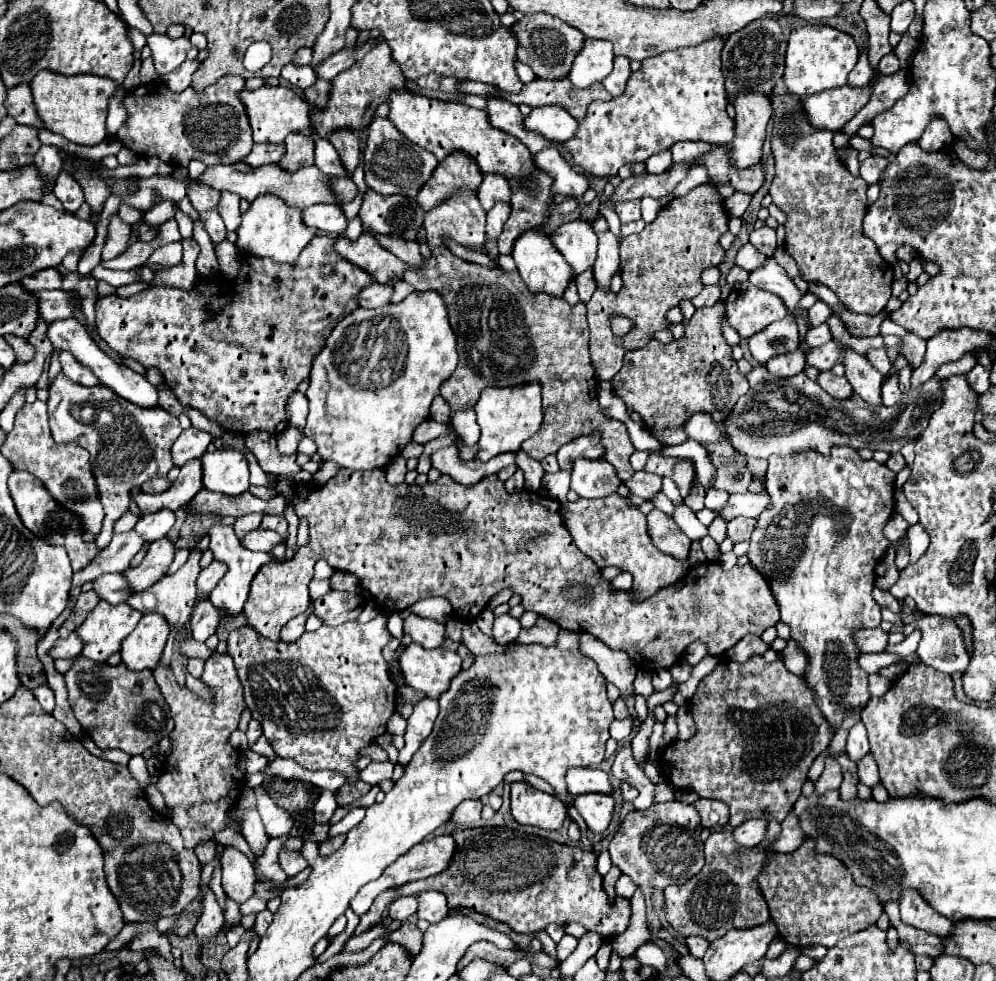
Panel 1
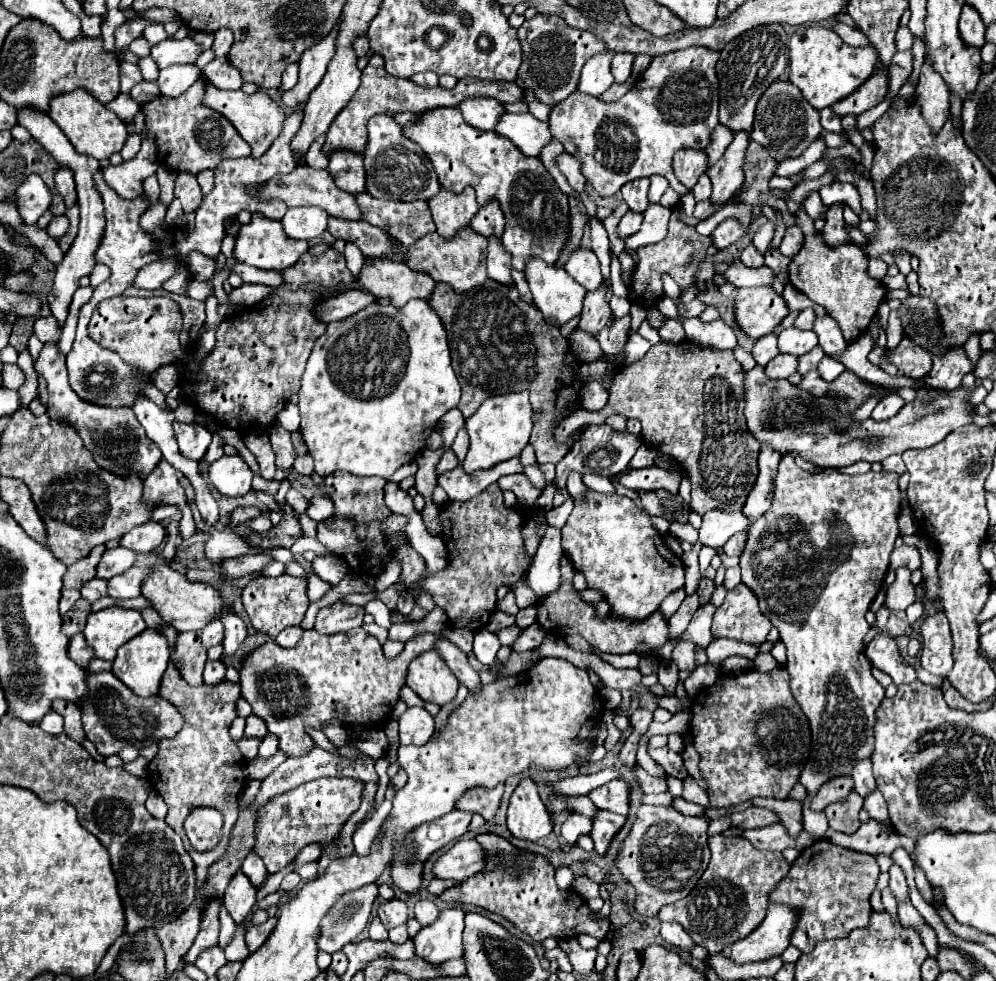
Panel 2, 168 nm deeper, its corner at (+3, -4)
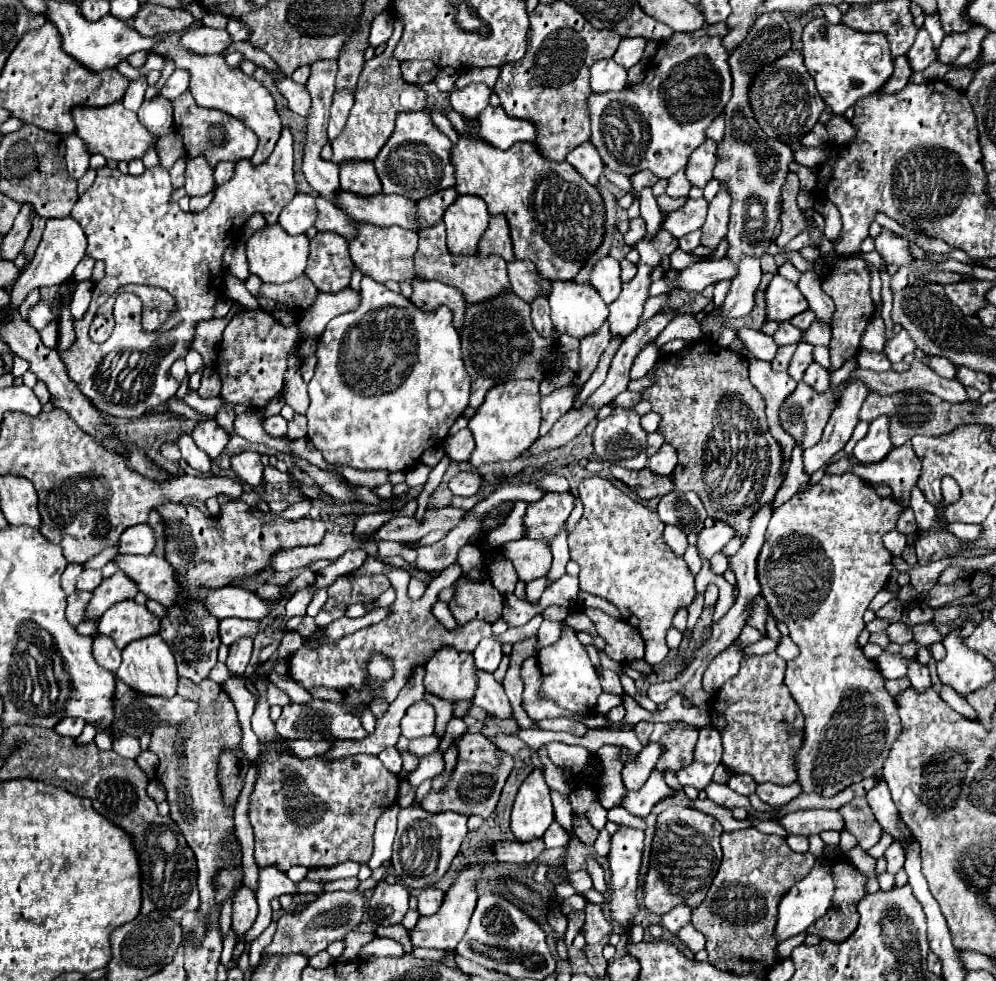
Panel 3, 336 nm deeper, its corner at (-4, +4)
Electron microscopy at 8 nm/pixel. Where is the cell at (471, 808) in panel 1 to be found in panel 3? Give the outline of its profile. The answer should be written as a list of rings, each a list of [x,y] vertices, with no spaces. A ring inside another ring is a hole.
[[[417,806],[401,808],[399,828],[393,844],[393,858],[391,858],[397,882],[413,890],[423,890],[427,886],[433,886],[447,872],[451,860],[459,852],[459,846],[467,834],[467,820],[469,820],[467,816],[459,816],[457,812],[431,814]]]

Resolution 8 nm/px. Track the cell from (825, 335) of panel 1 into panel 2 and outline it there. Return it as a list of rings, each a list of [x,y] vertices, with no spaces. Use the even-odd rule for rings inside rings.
[[[792,326],[788,330],[782,330],[782,334],[778,336],[778,350],[786,354],[802,356],[814,346],[818,346],[818,340],[816,334],[812,334],[812,330],[798,330]]]

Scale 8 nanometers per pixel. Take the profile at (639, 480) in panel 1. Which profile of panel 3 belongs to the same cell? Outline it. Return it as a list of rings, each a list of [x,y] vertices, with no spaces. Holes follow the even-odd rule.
[[[669,492],[657,504],[661,522],[685,528],[687,534],[701,532],[707,512],[695,492]]]

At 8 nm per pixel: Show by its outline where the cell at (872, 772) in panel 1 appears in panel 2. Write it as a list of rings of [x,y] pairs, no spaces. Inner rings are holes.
[[[880,790],[872,792],[872,796],[868,796],[864,800],[864,810],[870,814],[872,820],[884,824],[886,828],[892,828],[892,822],[890,822],[890,816],[888,816],[888,808],[886,808],[886,802],[884,802]]]

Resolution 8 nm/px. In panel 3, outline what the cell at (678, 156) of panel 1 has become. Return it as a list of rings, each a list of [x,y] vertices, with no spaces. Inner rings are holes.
[[[705,140],[691,156],[685,168],[685,174],[689,178],[689,182],[693,186],[705,188],[705,184],[709,182],[709,178],[713,176],[713,168],[715,168],[715,160],[717,160],[717,142],[715,140]]]

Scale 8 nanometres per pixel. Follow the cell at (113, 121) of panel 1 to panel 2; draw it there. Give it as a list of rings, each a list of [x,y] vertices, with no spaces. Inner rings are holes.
[[[120,94],[116,100],[112,100],[110,104],[106,104],[106,108],[110,108],[112,112],[116,112],[124,122],[134,118],[134,114],[140,110],[140,106],[128,96],[128,94]]]

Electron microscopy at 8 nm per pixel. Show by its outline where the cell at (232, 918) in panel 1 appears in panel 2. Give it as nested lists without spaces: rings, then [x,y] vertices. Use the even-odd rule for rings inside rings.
[[[238,926],[238,932],[236,932],[234,940],[226,946],[224,954],[226,954],[228,962],[242,962],[248,956],[248,948],[244,944],[244,930],[242,930],[242,926]]]

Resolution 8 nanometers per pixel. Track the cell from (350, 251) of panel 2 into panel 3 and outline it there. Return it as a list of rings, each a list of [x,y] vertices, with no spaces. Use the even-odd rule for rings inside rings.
[[[363,276],[361,292],[363,292],[363,300],[361,300],[359,308],[331,320],[327,324],[323,336],[319,338],[319,348],[315,354],[317,366],[315,366],[315,374],[309,382],[311,404],[305,414],[307,422],[309,422],[307,436],[315,444],[315,448],[321,450],[323,458],[333,466],[349,466],[347,458],[351,458],[351,468],[357,468],[357,470],[389,470],[389,472],[407,470],[419,462],[423,450],[439,446],[445,440],[447,430],[451,428],[451,424],[461,416],[461,412],[469,404],[469,374],[467,374],[463,358],[461,358],[461,340],[459,340],[457,330],[453,328],[451,310],[447,310],[447,308],[437,308],[435,312],[423,312],[423,310],[415,308],[405,296],[389,292],[383,284],[371,280],[369,276]]]

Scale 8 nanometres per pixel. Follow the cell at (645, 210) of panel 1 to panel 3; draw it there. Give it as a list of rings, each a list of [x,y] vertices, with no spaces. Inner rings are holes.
[[[699,198],[697,200],[689,200],[685,204],[685,208],[669,212],[663,220],[663,228],[667,232],[671,232],[671,236],[681,238],[697,228],[701,228],[705,224],[705,214],[707,214],[707,200]]]

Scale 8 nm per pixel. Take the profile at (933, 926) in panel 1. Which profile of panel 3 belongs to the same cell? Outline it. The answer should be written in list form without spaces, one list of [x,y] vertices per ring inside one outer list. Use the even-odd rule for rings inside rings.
[[[893,842],[893,844],[887,848],[885,858],[887,858],[887,872],[897,874],[897,872],[903,868],[905,854],[903,854],[903,848],[899,846],[899,842]]]

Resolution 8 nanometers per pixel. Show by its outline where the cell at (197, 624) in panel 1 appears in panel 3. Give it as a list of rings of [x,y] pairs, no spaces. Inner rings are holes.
[[[225,618],[219,622],[219,638],[225,646],[231,646],[241,636],[257,634],[259,622],[257,620],[239,620],[239,618]]]

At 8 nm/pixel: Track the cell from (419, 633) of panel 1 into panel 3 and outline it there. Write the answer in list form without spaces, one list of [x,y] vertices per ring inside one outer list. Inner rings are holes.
[[[477,670],[477,690],[473,696],[473,704],[481,706],[483,710],[499,716],[499,718],[509,718],[511,716],[511,706],[509,698],[503,690],[503,684],[499,684],[493,674]]]

